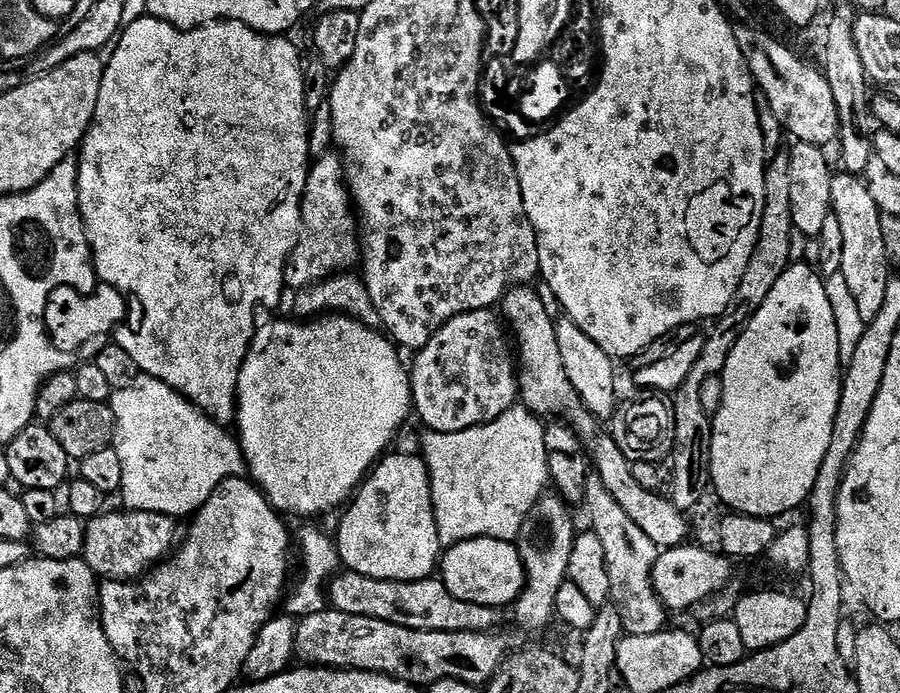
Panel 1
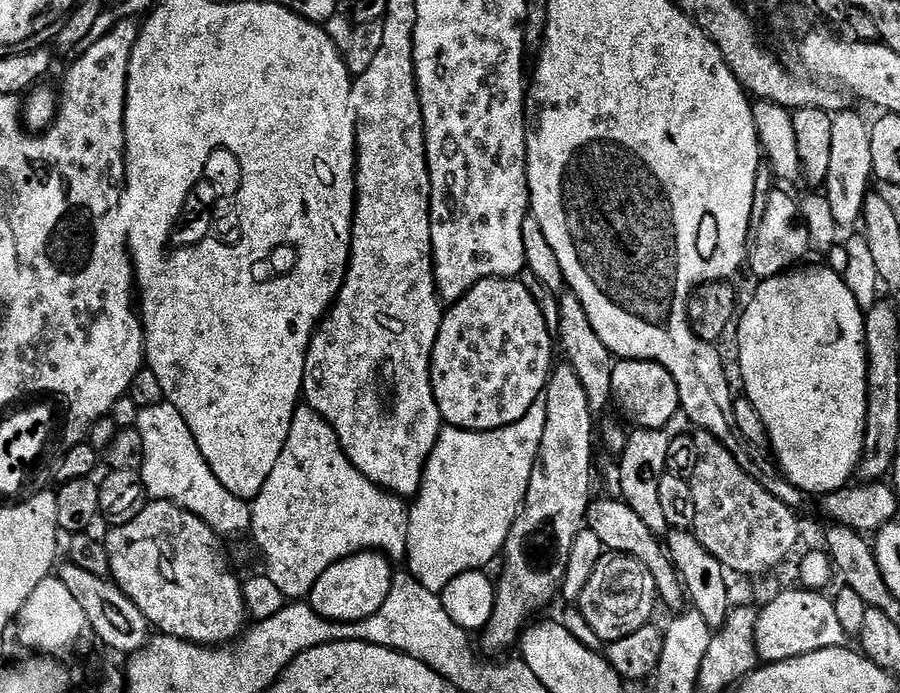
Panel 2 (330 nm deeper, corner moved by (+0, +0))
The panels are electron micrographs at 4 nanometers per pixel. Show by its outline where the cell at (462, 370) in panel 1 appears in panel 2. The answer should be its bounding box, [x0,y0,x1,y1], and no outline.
[432,276,554,432]

